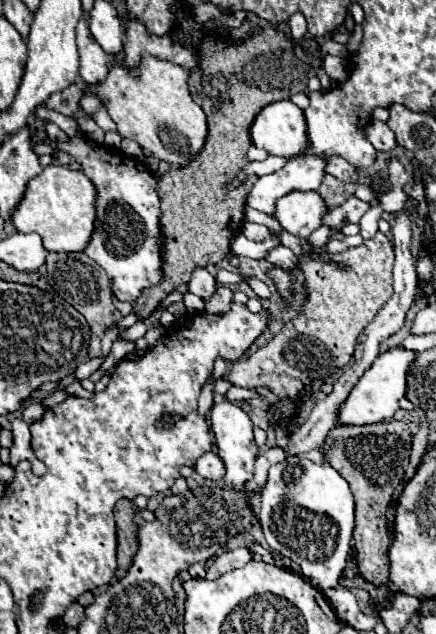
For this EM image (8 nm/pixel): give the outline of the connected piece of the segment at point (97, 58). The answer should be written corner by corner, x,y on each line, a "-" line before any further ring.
81,17
77,25
77,47
79,47
79,57
81,57
81,65
79,65
81,79
89,85
103,81
109,71
111,57
101,49
95,37
91,37
89,23
85,17

